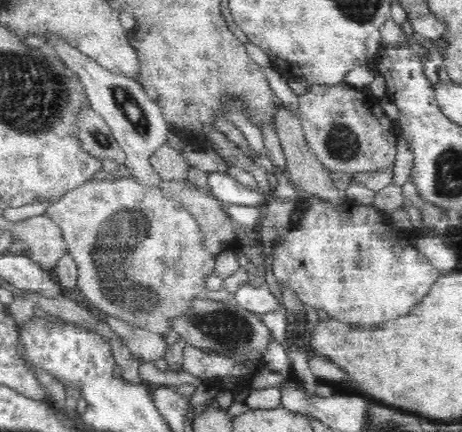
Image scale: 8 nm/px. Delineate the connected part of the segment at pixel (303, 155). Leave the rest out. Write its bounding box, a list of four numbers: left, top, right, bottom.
[274,105,348,206]

